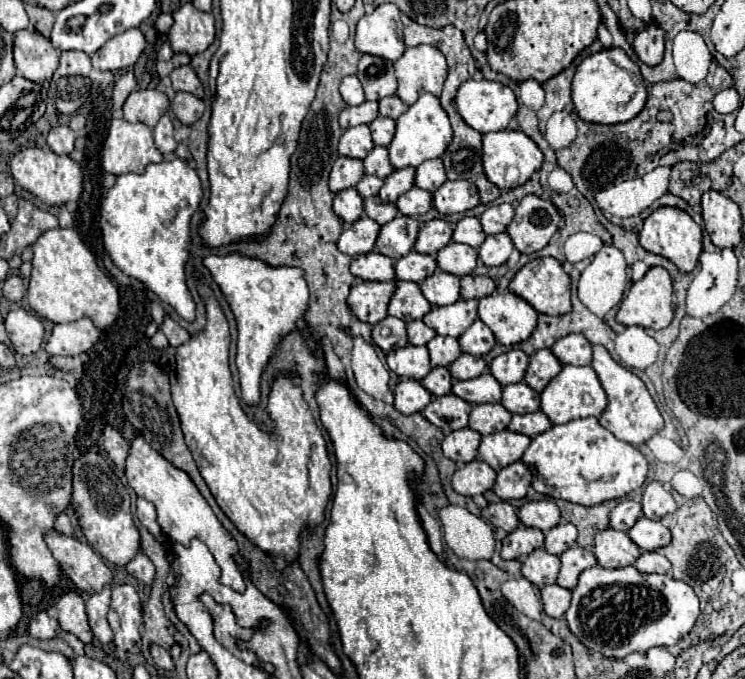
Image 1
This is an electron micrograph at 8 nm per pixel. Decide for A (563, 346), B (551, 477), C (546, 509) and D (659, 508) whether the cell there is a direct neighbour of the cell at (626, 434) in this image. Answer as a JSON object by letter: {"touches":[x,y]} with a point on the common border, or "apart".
{"A":{"touches":[591,355]},"B":{"touches":[614,434]},"C":"apart","D":"apart"}

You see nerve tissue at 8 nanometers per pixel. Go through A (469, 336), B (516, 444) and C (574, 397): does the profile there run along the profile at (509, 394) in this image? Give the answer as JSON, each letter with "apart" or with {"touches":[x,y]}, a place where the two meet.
{"A":"apart","B":"apart","C":{"touches":[540,401]}}

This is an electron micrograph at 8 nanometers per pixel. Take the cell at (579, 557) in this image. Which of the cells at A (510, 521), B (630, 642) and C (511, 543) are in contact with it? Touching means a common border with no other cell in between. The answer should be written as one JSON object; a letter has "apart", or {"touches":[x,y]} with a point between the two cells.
{"A":"apart","B":{"touches":[581,572]},"C":"apart"}

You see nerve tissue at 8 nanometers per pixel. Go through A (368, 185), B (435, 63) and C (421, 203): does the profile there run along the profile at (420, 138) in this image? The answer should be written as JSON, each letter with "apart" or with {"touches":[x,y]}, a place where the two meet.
{"A":"apart","B":{"touches":[424,93]},"C":"apart"}

